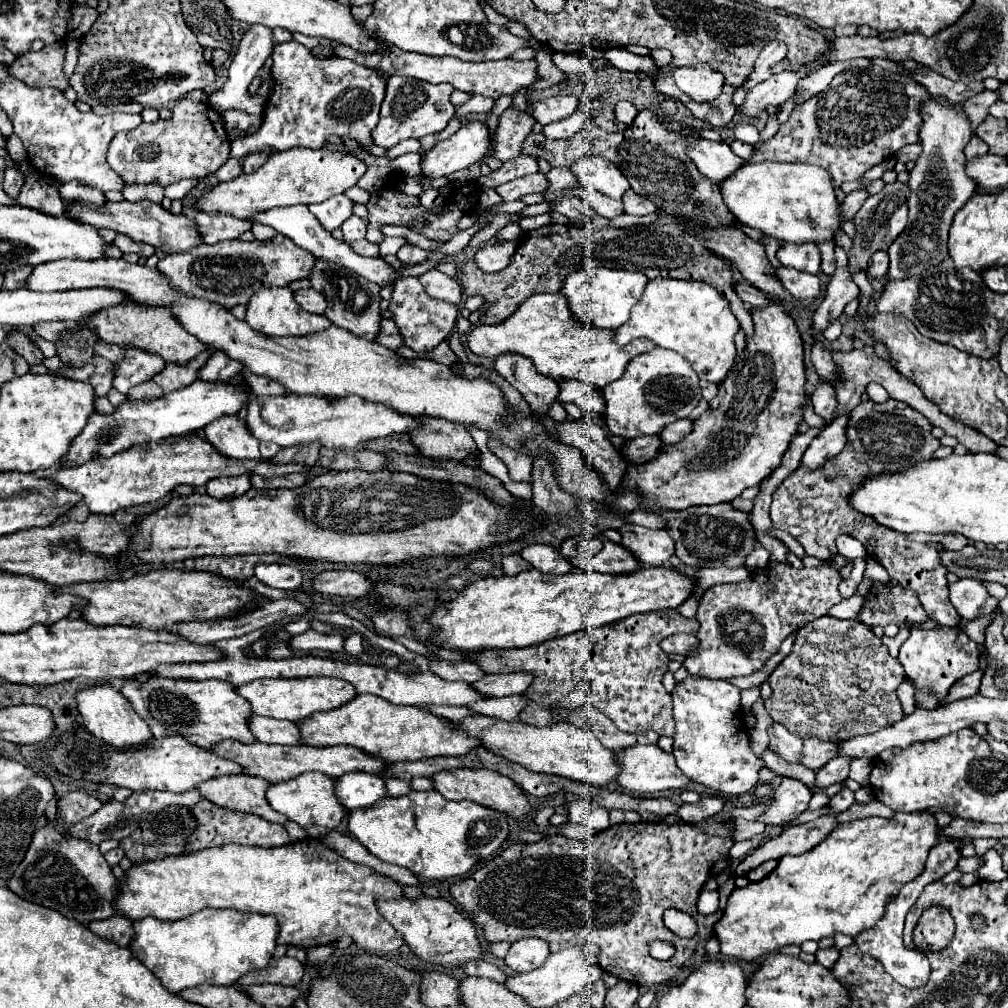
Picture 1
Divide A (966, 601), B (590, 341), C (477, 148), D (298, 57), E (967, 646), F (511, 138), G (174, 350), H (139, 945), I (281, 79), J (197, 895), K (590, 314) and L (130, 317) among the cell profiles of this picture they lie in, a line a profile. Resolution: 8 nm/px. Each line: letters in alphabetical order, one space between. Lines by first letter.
A
B
C
D I
E
F
G L
H
J
K

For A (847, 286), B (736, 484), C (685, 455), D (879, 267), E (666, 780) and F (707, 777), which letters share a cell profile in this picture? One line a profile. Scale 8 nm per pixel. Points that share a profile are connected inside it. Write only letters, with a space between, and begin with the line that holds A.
A
B C
D
E
F

